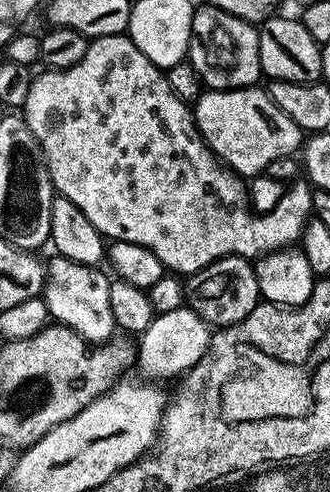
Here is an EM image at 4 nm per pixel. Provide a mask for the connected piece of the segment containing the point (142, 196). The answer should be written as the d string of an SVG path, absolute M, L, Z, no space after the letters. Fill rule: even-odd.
M122 33L94 38L87 46L85 59L81 59L81 63L73 63L73 67L47 69L40 77L39 75L32 76L28 97L21 108L21 116L40 145L44 163L47 164L48 173L54 185L54 192L60 197L69 199L69 203L77 206L81 215L85 215L85 219L89 219L89 223L93 223L93 227L97 227L97 231L102 233L104 238L111 241L137 243L141 247L151 249L153 255L157 255L157 259L161 259L164 270L170 271L172 274L196 273L222 257L258 259L265 253L271 253L274 249L294 246L302 238L307 218L312 216L312 188L306 184L303 184L304 186L297 185L299 183L292 184L280 202L269 213L258 213L252 209L251 200L248 197L248 186L245 184L244 178L228 169L205 143L195 122L192 106L188 102L182 101L173 91L173 87L169 87L166 72L158 69L149 59L145 59L145 55L141 55L141 51L131 42L130 37Z

